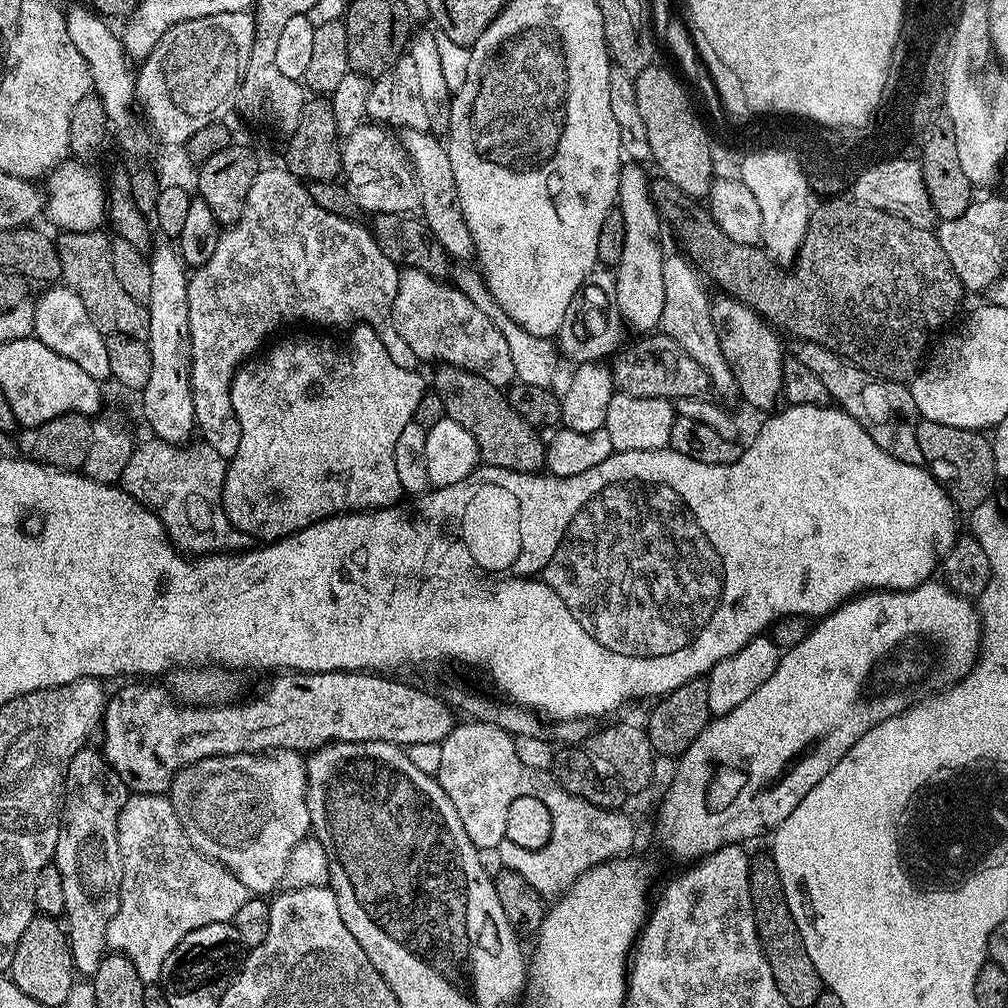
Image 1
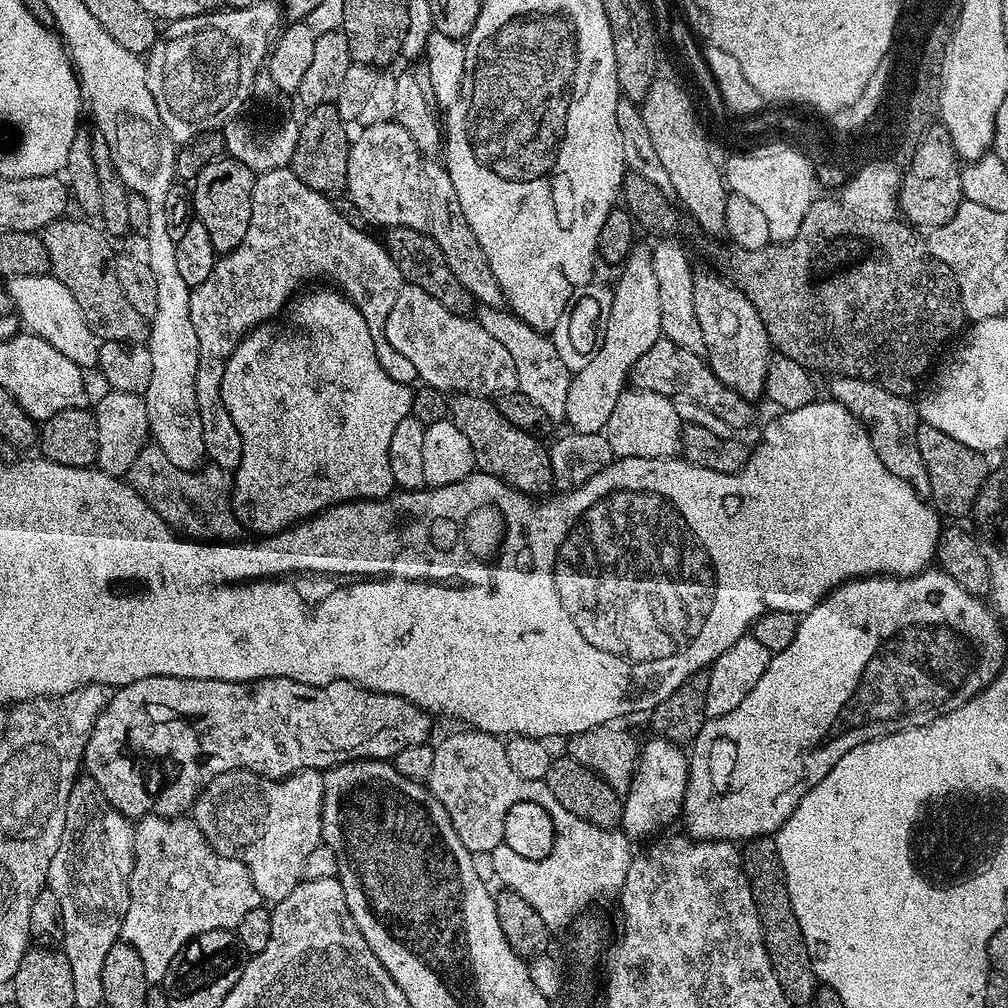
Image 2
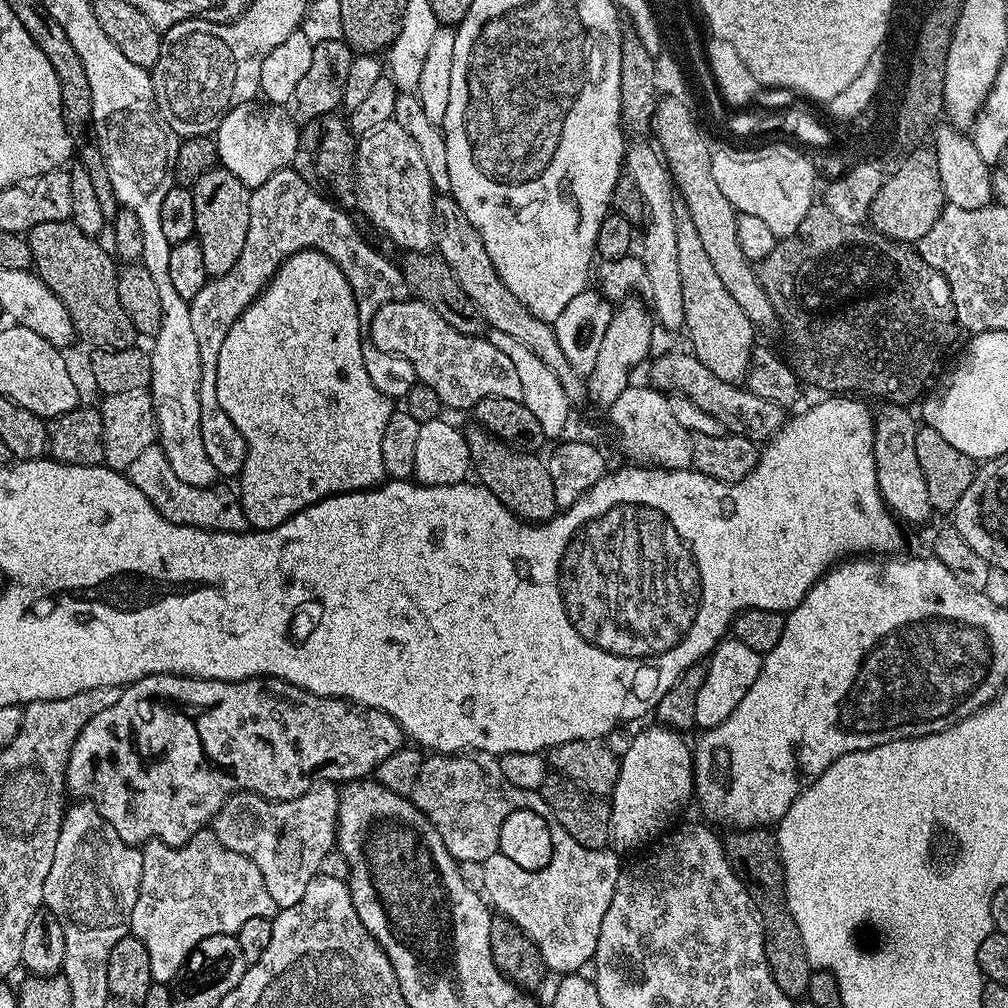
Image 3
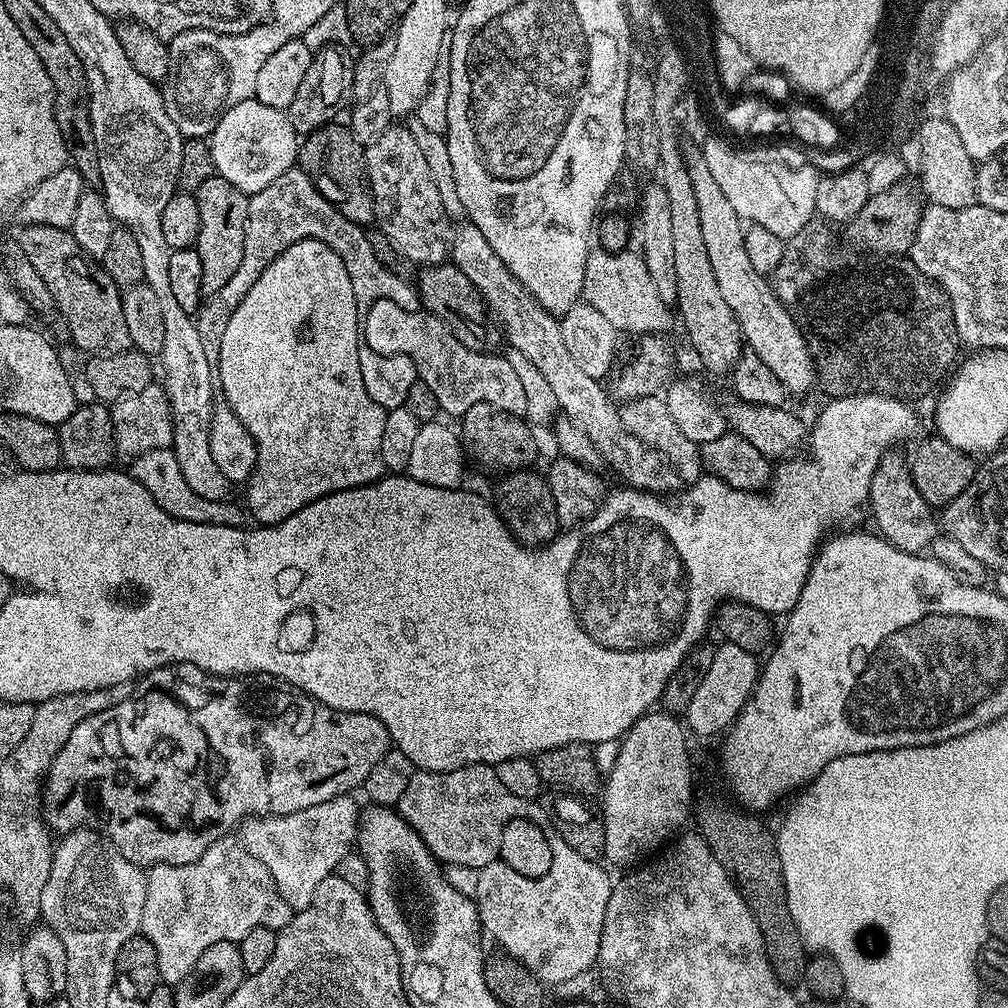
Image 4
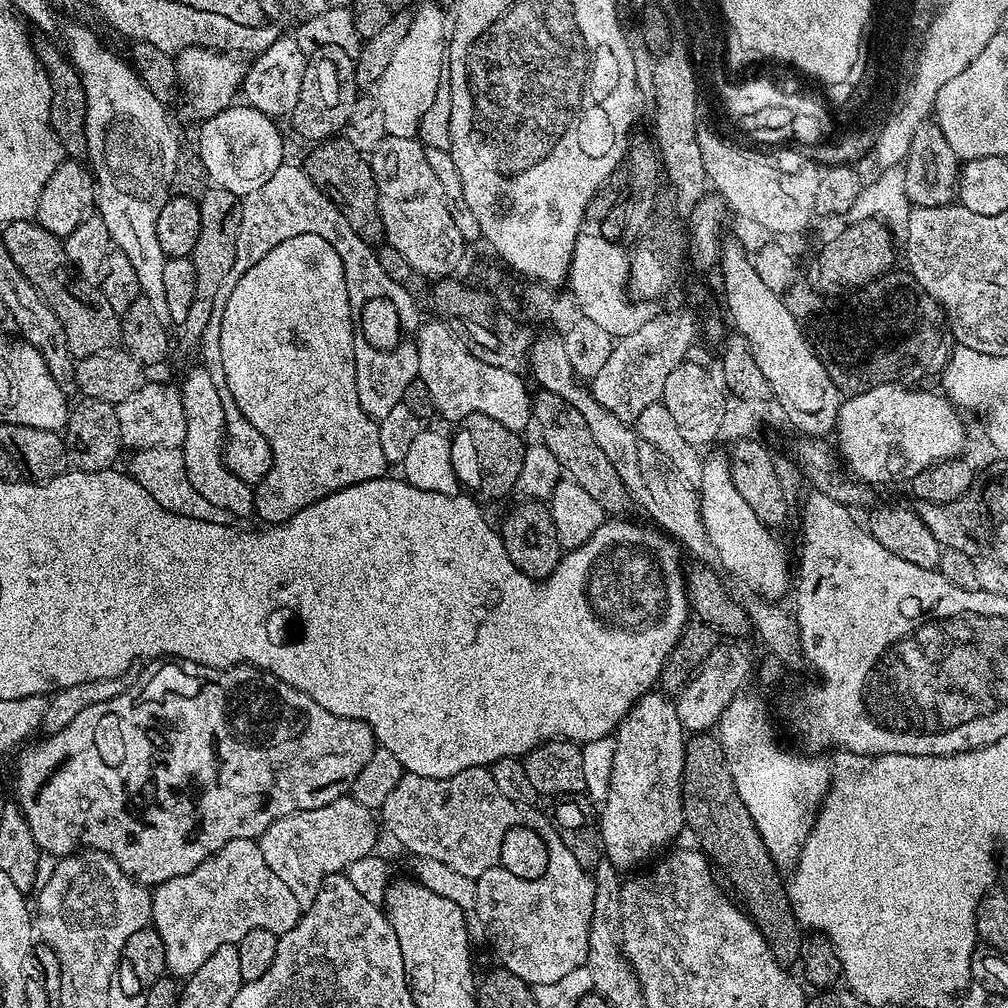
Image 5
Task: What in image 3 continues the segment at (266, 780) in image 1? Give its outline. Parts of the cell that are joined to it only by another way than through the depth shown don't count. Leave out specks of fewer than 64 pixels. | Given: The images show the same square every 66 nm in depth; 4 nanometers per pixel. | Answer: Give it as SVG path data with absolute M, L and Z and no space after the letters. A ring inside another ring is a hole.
M327 782L293 800L267 800L240 790L225 799L210 828L222 846L250 858L262 870L266 890L270 890L277 909L289 908L306 894L306 886L320 871L322 858L336 848L339 801L337 785Z

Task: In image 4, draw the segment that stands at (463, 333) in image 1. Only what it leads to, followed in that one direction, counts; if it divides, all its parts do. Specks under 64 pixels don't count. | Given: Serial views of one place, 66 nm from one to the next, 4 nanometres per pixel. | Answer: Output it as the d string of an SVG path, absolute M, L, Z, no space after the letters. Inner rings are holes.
M374 300L371 301L367 305L366 311L362 316L362 340L366 345L367 351L368 348L380 358L395 358L397 356L408 356L414 362L414 366L416 367L416 374L418 380L422 383L425 383L426 386L430 388L434 392L434 397L437 398L437 404L440 407L440 412L446 414L449 412L450 415L455 416L455 418L460 418L464 415L464 412L468 411L470 406L475 406L478 403L490 403L491 406L496 407L498 410L509 412L509 414L523 417L526 413L526 395L525 391L522 390L521 379L514 374L514 369L510 366L510 362L507 361L507 358L504 354L493 354L491 352L477 352L475 348L467 348L451 333L451 330L447 327L447 325L440 320L438 317L432 315L428 311L425 310L417 310L415 312L411 312L410 310L406 310L402 306L398 306L393 300Z

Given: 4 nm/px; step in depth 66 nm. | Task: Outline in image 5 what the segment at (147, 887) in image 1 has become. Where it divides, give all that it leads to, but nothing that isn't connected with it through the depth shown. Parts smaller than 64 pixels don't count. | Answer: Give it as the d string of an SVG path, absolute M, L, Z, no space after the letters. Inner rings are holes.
M238 838L226 842L222 850L218 850L206 862L199 864L190 874L182 874L178 878L170 878L166 882L155 885L152 892L151 927L158 930L162 938L162 946L166 946L166 966L173 977L184 978L194 975L198 966L206 958L210 958L217 943L240 943L250 930L270 930L277 934L290 930L300 921L302 910L298 906L298 898L290 891L290 886L266 866L266 858L262 858L262 850L256 840Z

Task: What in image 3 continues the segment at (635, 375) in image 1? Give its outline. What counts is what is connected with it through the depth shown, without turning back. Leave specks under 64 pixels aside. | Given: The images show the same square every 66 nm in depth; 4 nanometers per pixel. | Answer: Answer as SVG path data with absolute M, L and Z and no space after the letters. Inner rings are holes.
M691 351L664 352L656 361L653 359L651 387L665 394L682 394L696 406L706 410L718 422L722 422L725 433L734 436L745 436L757 442L767 442L775 436L786 419L785 409L774 402L766 402L766 398L758 398L758 394L749 392L740 384L722 382L718 374L714 374Z

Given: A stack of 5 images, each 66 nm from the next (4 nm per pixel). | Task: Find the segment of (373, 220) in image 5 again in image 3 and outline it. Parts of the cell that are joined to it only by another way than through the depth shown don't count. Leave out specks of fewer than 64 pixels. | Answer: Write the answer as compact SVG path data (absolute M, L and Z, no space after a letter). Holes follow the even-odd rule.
M329 114L307 121L300 128L298 150L294 154L291 167L300 177L333 204L348 210L357 203L356 194L356 146L354 135L347 119L339 120L339 115Z

